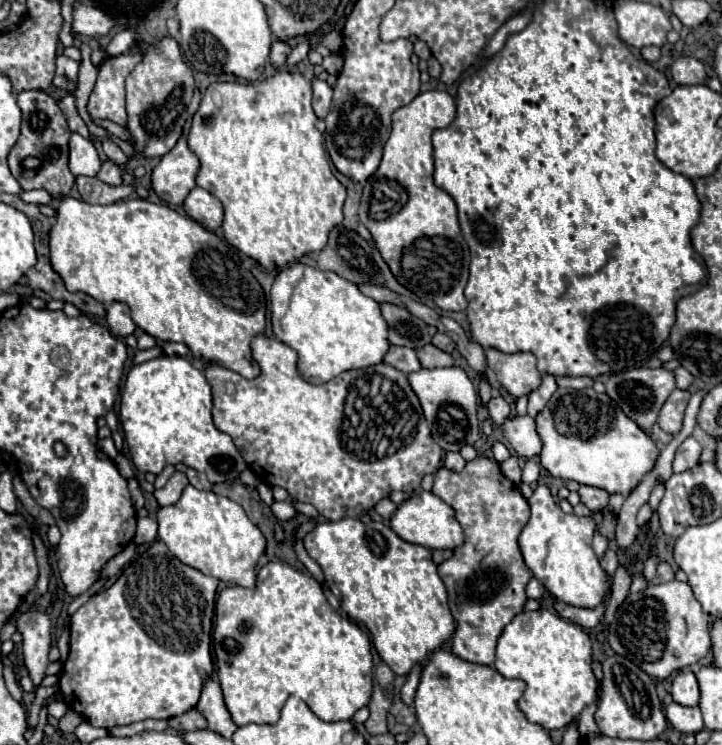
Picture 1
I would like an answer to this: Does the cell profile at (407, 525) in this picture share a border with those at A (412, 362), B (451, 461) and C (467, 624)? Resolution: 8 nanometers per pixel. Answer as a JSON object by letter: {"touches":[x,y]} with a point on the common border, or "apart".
{"A":"apart","B":"apart","C":{"touches":[454,516]}}

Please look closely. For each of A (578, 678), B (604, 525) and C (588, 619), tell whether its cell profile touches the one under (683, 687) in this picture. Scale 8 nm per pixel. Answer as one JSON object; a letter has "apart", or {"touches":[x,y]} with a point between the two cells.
{"A":"apart","B":"apart","C":"apart"}

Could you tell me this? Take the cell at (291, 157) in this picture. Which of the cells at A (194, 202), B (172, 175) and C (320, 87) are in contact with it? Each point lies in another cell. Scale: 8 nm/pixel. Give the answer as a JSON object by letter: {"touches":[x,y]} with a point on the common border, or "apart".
{"A":{"touches":[218,200]},"B":{"touches":[188,143]},"C":{"touches":[311,102]}}

